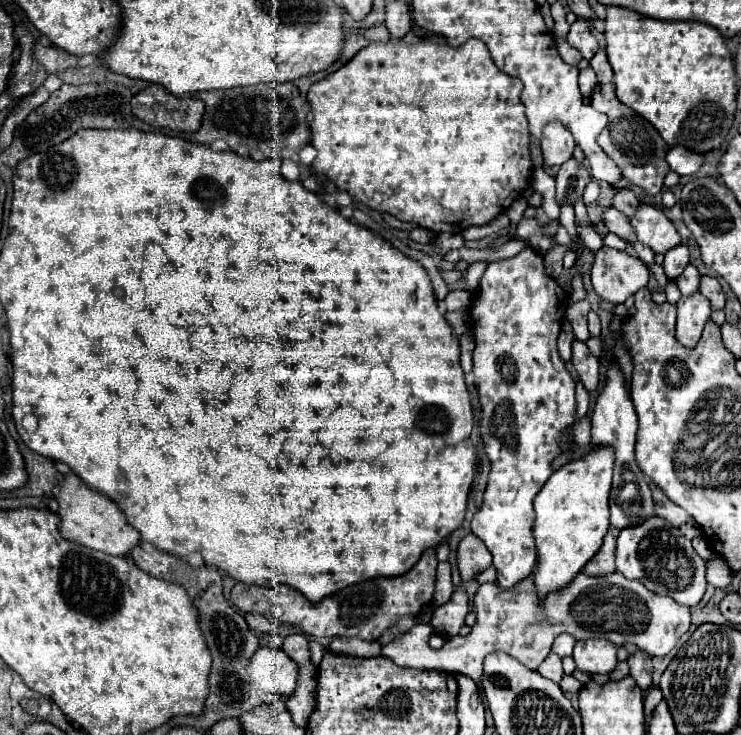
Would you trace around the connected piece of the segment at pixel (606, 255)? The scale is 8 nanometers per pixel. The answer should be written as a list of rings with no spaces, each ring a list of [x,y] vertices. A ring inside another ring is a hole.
[[[610,247],[596,251],[592,265],[592,285],[604,301],[624,303],[630,295],[644,289],[648,279],[650,271],[638,257]]]

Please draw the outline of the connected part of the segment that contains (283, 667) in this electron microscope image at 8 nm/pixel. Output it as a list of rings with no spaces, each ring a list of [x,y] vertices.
[[[260,647],[250,661],[250,677],[256,683],[260,683],[266,693],[292,693],[298,681],[298,665],[292,663],[292,659],[288,659],[288,655],[282,649]]]

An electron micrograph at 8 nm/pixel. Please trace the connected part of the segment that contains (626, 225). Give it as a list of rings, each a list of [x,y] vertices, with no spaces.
[[[614,207],[604,209],[604,223],[606,223],[610,233],[622,237],[626,243],[634,243],[636,241],[634,229],[630,227],[630,219],[626,215],[622,215],[618,209],[614,209]]]

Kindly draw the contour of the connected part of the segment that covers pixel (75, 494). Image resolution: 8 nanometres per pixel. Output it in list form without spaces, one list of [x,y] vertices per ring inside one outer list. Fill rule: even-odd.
[[[70,473],[60,481],[60,493],[56,499],[60,505],[58,515],[62,517],[60,533],[64,539],[70,539],[72,543],[78,543],[114,557],[128,555],[132,547],[140,543],[140,533],[132,525],[128,525],[118,505],[114,505],[114,501],[102,495],[100,491],[84,485],[84,481],[80,481],[78,475]]]

